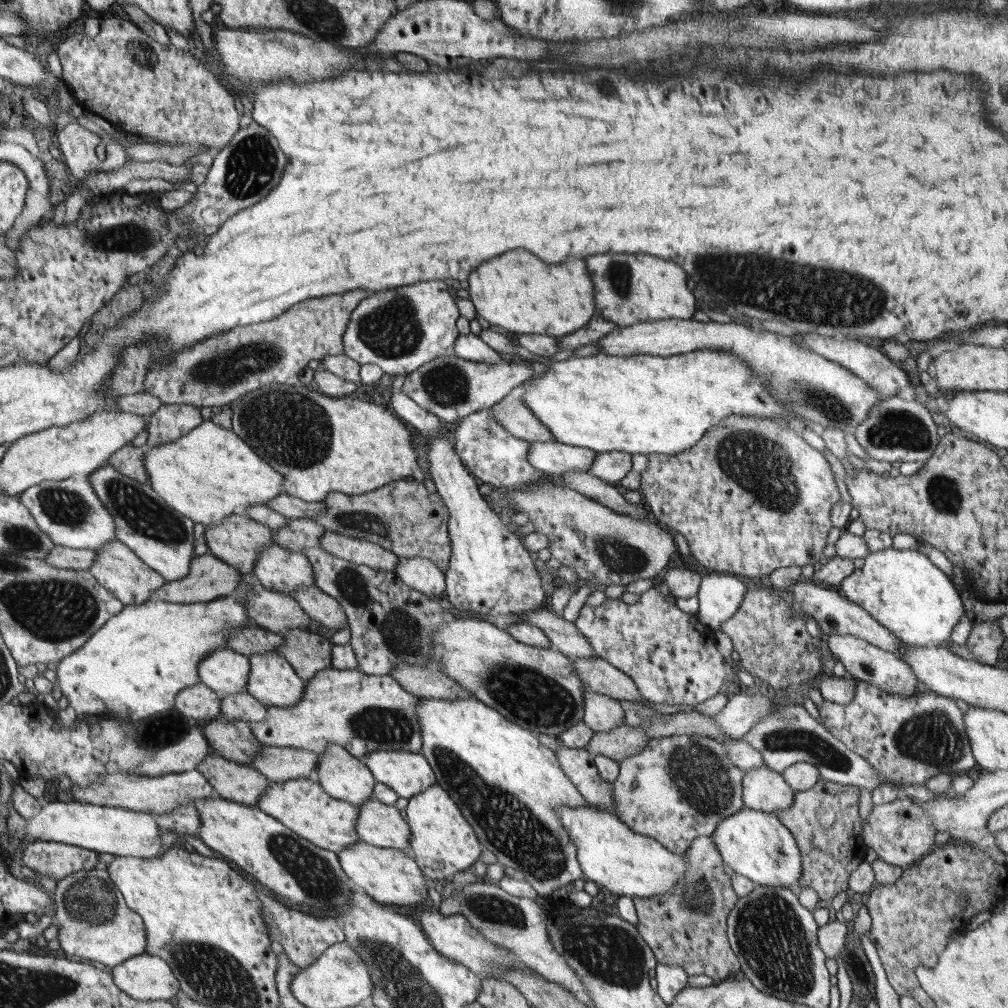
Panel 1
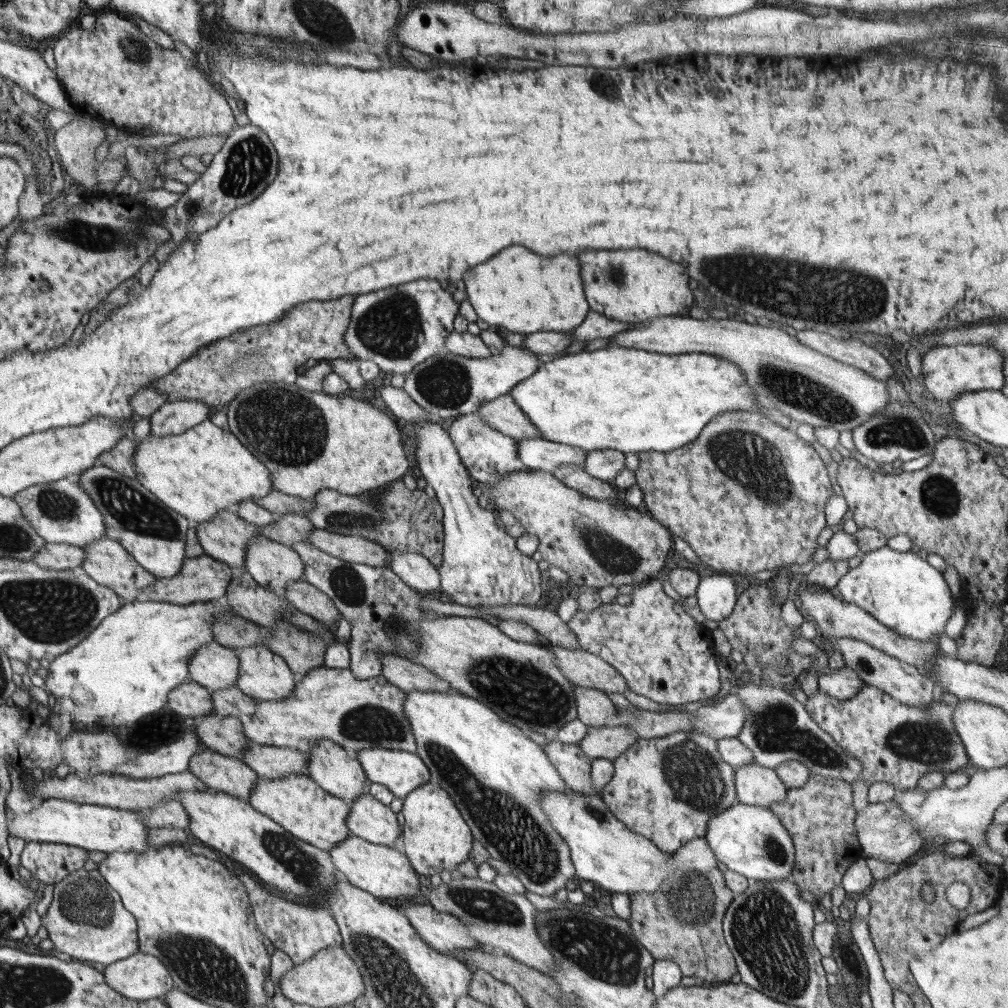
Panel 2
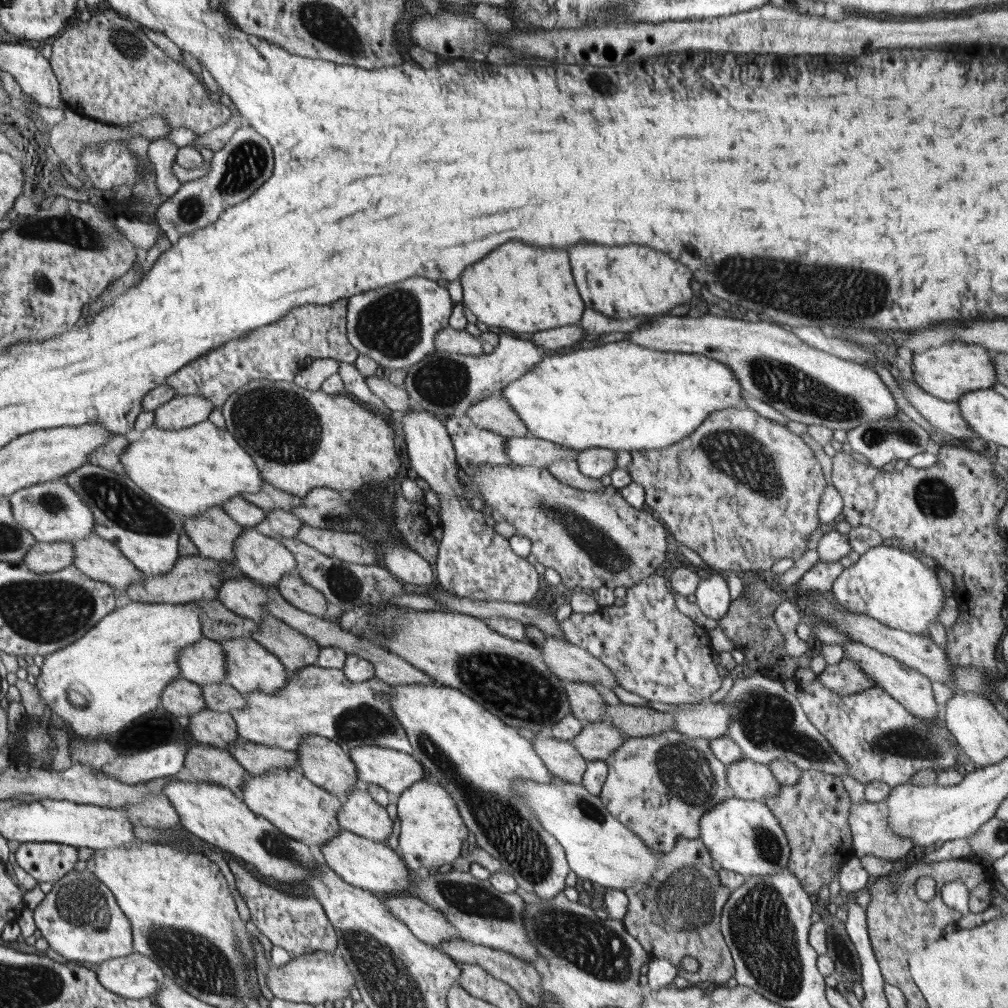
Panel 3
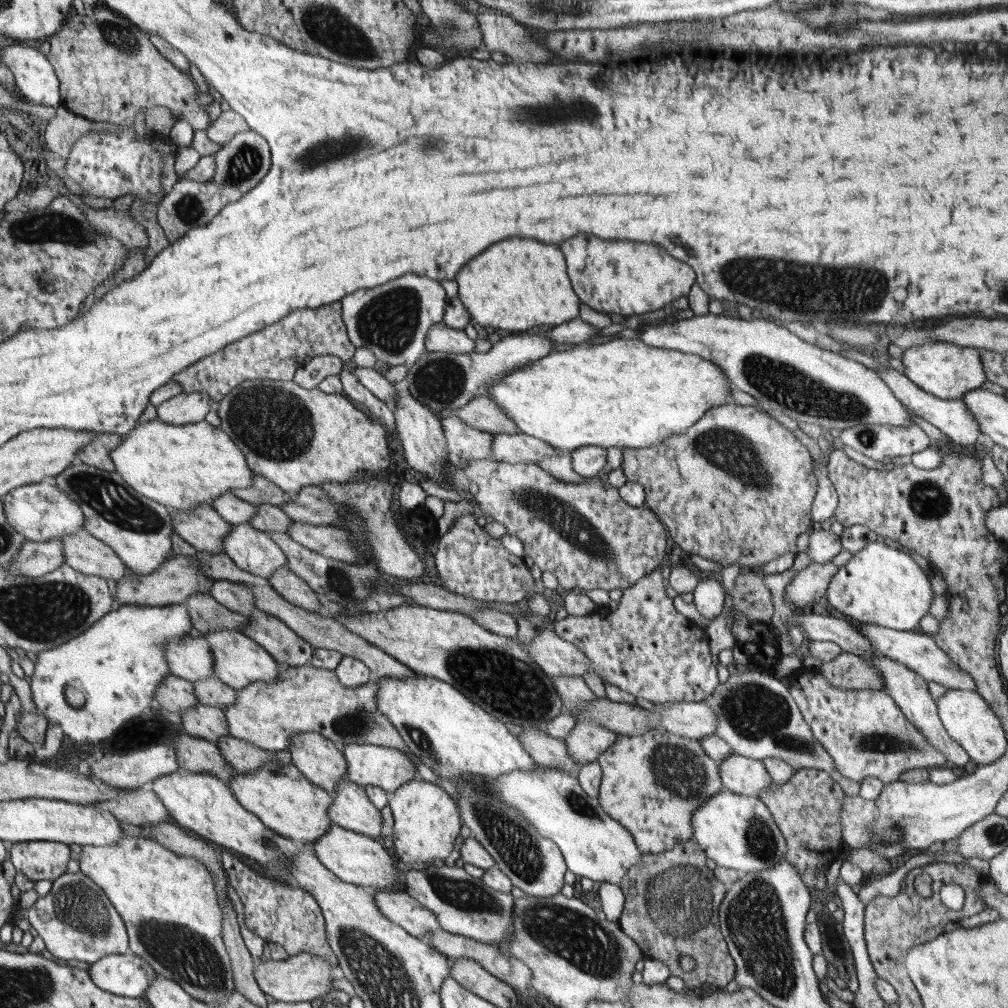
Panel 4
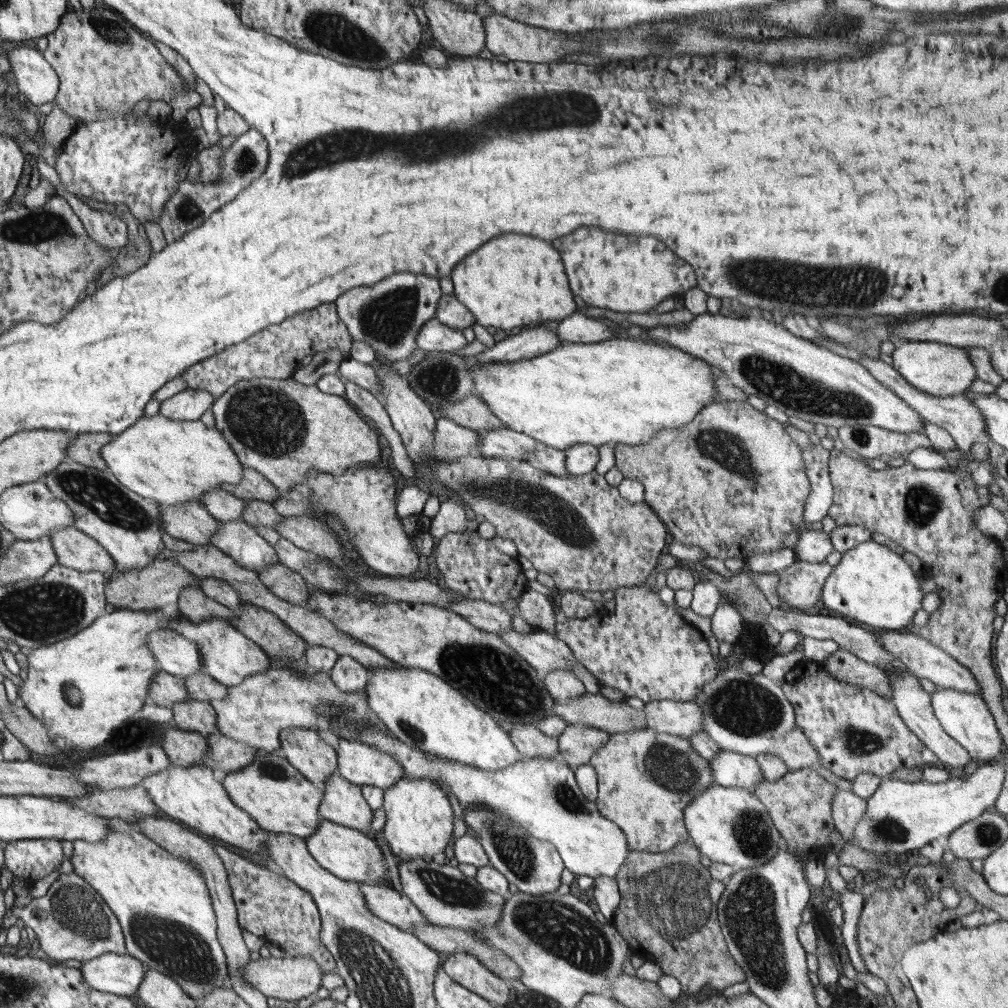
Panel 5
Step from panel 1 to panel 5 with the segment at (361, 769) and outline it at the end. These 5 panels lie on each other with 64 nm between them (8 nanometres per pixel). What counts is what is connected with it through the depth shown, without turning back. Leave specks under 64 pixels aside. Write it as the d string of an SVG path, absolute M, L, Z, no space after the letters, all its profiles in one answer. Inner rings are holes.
M283 728L279 730L279 746L287 762L293 768L297 768L319 790L323 790L327 780L333 774L337 774L339 768L337 750L325 744L315 730Z

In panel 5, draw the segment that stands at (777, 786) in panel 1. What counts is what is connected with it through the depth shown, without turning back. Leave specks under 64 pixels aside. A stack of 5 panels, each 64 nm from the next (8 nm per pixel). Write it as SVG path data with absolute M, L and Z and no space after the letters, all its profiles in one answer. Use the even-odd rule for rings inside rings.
M721 750L709 762L711 762L711 776L719 786L739 786L743 790L753 790L755 784L765 780L757 760L751 756Z

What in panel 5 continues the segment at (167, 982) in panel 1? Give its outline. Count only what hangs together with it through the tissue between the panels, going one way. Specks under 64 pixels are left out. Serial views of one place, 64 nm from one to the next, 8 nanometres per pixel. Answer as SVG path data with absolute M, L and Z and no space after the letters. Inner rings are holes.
M105 954L97 960L81 962L79 974L83 976L85 984L103 994L135 998L145 976L145 966L129 954Z

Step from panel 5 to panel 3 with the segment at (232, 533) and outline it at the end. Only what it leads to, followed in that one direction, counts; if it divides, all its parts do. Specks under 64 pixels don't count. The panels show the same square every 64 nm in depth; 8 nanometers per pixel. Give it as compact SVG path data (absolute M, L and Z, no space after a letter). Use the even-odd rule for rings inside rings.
M243 528L235 540L235 566L241 574L257 584L277 586L285 574L295 572L295 558L289 548L279 540L271 540L255 532L255 528Z

